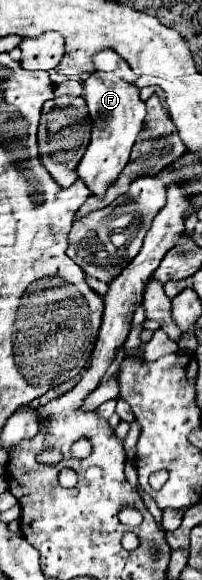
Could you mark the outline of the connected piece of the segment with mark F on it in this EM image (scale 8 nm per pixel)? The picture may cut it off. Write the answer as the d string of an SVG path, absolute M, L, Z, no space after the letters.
M101 50L91 60L95 70L85 80L83 98L89 108L93 130L91 142L77 166L77 172L91 194L103 196L107 186L115 182L129 160L131 146L135 144L145 122L145 102L139 98L139 88L133 84L137 76L131 72L131 68L127 68L127 62L115 50Z

